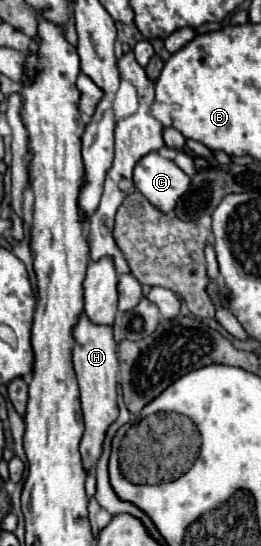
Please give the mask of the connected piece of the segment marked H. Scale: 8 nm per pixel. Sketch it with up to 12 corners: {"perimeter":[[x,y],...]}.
{"perimeter":[[85,314],[73,326],[85,434],[95,468],[117,418],[117,344]]}

